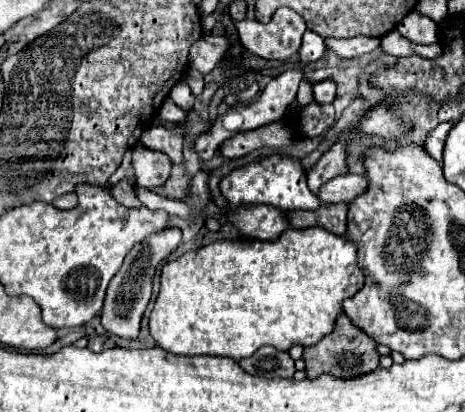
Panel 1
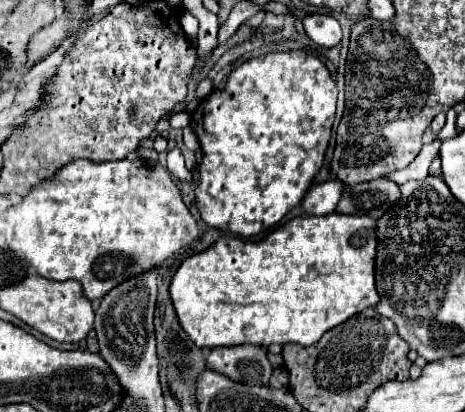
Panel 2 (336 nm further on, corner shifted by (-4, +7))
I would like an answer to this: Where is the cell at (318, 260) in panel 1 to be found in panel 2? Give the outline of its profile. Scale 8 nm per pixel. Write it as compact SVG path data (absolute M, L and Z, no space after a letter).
M331 213L325 217L315 217L315 215L301 215L301 217L293 217L293 221L277 227L273 233L269 233L265 239L261 241L251 241L251 239L241 239L241 237L221 237L215 245L211 245L209 249L187 257L181 267L177 269L173 281L171 281L171 297L173 297L173 305L177 309L177 317L181 321L181 327L185 329L185 333L195 341L197 347L231 347L231 345L243 345L243 343L251 343L251 345L261 345L267 347L271 343L297 343L297 345L313 345L321 339L321 335L337 325L341 325L343 321L347 321L349 317L357 315L359 311L367 309L367 307L375 307L379 303L379 293L375 289L375 253L377 253L377 227L375 227L375 219L363 215L363 217L351 217L351 215L339 215L339 213Z

